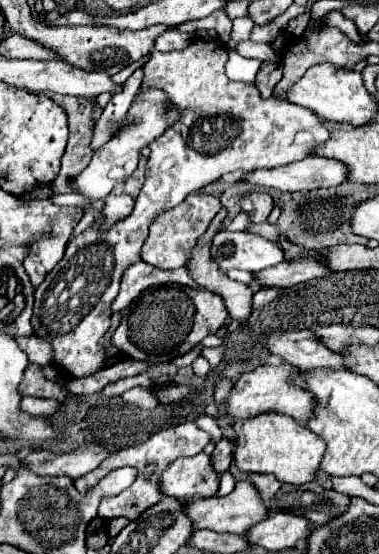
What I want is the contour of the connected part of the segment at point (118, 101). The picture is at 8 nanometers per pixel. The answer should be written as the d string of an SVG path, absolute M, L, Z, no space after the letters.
M140 67L140 69L136 69L136 71L128 77L128 81L124 83L122 93L114 95L114 97L110 99L110 103L104 107L100 119L98 119L96 125L94 125L92 149L102 147L102 145L112 137L112 133L122 125L122 119L124 119L124 115L126 115L126 111L128 111L134 95L138 93L138 87L140 87L140 83L142 83L142 77L144 77L144 71L142 71L142 67Z

